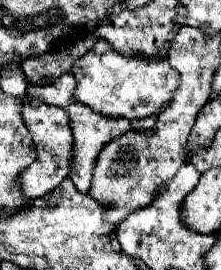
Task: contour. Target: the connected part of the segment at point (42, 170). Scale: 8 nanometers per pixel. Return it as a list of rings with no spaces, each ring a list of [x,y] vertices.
[[[23,97],[23,121],[37,145],[37,159],[17,175],[21,191],[29,199],[37,199],[53,191],[65,177],[67,177],[67,161],[71,157],[71,127],[69,127],[69,115],[59,113],[59,107],[45,107],[43,101]]]

